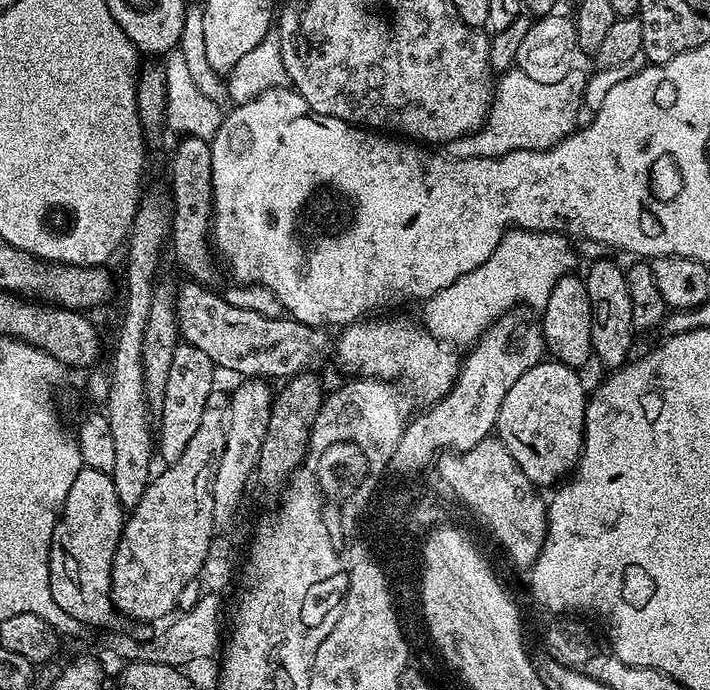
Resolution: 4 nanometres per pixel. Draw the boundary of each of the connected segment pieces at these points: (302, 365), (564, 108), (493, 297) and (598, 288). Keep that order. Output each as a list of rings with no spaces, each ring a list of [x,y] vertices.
[[[184,282],[181,288],[177,287],[175,289],[174,295],[176,297],[176,321],[180,327],[180,335],[182,337],[183,343],[189,344],[190,346],[198,346],[198,350],[202,350],[202,354],[206,354],[206,358],[210,358],[210,362],[217,369],[225,368],[228,372],[237,372],[237,377],[240,378],[269,378],[268,376],[282,376],[281,378],[289,378],[298,375],[300,372],[306,372],[315,369],[317,366],[315,364],[320,364],[323,362],[327,356],[334,348],[334,340],[330,335],[327,336],[327,331],[324,328],[314,328],[311,324],[303,324],[297,320],[291,318],[283,318],[284,320],[275,320],[272,316],[263,316],[256,308],[243,308],[240,304],[231,304],[228,300],[223,300],[216,292],[211,292],[213,289],[211,287],[197,284],[195,282]]]
[[[515,66],[499,77],[494,88],[492,106],[488,109],[488,118],[476,132],[451,141],[451,155],[457,160],[471,156],[501,156],[514,150],[538,152],[553,148],[565,140],[578,127],[576,115],[582,112],[584,87],[589,73],[580,66],[573,66],[570,74],[562,82],[547,84],[534,82],[534,78],[522,74]]]
[[[525,228],[505,232],[482,266],[462,274],[462,278],[423,301],[423,327],[445,342],[475,342],[499,316],[517,306],[542,310],[560,277],[575,269],[576,256],[568,243],[569,237],[558,232],[531,232]]]
[[[596,260],[588,268],[588,276],[583,277],[586,294],[592,303],[592,355],[605,364],[605,369],[623,368],[629,363],[632,352],[632,307],[630,306],[630,286],[626,286],[625,269],[619,268],[612,260]]]

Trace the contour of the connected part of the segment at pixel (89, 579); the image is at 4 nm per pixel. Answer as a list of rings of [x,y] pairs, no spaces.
[[[91,466],[81,468],[56,521],[48,565],[54,602],[82,626],[93,624],[96,628],[107,629],[114,617],[112,559],[120,535],[124,533],[125,519],[126,508],[118,498],[111,475],[105,469],[103,472]]]

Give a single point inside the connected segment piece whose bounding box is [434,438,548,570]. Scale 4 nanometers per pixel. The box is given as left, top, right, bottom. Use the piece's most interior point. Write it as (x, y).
(486, 477)

